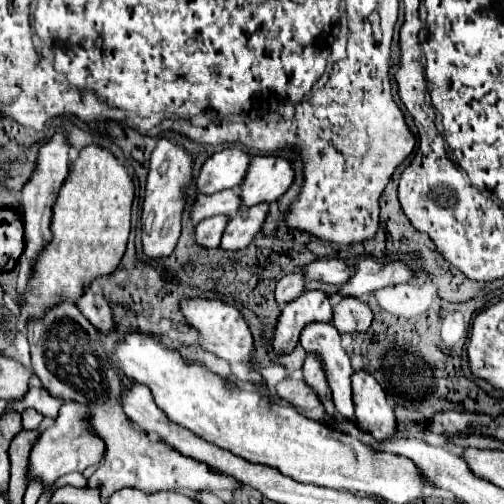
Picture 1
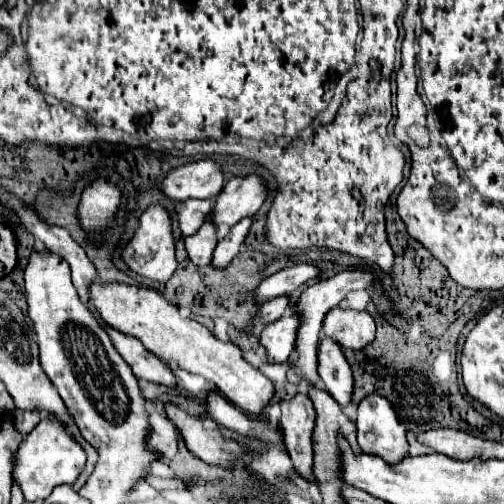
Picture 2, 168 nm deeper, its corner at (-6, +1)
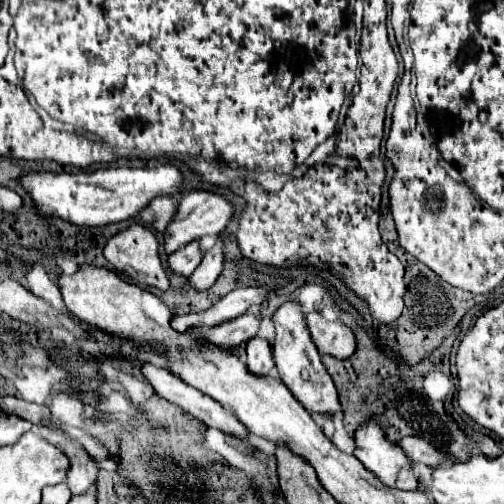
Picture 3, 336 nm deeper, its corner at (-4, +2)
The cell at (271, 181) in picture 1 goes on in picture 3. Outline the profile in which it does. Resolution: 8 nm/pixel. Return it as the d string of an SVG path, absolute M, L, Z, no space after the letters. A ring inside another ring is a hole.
M196 190L196 192L184 194L184 196L180 198L180 204L178 204L178 208L176 208L174 218L168 222L168 228L166 228L166 232L164 232L164 242L162 242L164 252L166 252L166 254L172 254L172 252L176 252L178 248L186 246L188 242L202 238L204 234L220 234L220 232L226 228L226 224L230 222L232 214L234 214L232 204L230 204L226 198L218 196L218 194L204 192L204 190Z

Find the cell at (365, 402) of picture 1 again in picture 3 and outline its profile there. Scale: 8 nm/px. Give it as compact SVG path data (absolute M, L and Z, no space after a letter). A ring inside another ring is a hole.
M368 420L362 428L356 430L354 434L356 440L356 450L354 456L364 464L366 470L370 470L382 484L390 486L390 488L400 488L400 490L416 490L418 482L412 474L410 462L408 458L402 454L402 450L398 450L398 446L394 446L388 438L386 432L376 424L376 420Z

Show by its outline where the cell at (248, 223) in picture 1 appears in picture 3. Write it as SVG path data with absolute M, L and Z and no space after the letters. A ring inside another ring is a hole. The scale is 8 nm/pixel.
M218 240L218 244L204 254L200 266L190 274L188 278L190 286L198 292L206 292L220 276L222 266L224 266L224 250L222 250L222 240Z

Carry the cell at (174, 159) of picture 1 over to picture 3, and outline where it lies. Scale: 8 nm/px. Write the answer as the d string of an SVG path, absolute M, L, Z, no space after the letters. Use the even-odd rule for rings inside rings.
M134 224L126 232L120 232L114 238L110 238L108 244L104 246L104 256L114 266L114 270L122 272L134 284L154 286L160 292L166 292L168 286L170 286L166 270L162 268L162 262L158 258L158 240L154 238L152 230L146 228L146 226L142 226L142 224Z

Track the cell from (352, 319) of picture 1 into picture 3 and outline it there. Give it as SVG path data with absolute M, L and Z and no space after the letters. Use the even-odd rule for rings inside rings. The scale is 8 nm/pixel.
M310 312L304 316L310 338L320 354L328 354L334 358L350 358L356 350L354 334L342 322L328 322L318 312Z

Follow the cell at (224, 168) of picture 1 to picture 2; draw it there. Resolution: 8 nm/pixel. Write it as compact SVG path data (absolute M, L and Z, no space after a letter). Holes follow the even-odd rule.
M212 159L192 161L168 173L162 189L174 201L186 199L216 199L224 189L226 175Z

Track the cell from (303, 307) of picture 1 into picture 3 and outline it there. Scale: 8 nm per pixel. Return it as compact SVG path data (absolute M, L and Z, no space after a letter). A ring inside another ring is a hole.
M252 338L248 342L248 346L246 346L246 352L248 352L246 368L248 368L250 374L266 376L270 372L270 368L274 366L274 362L272 362L272 346L266 340Z

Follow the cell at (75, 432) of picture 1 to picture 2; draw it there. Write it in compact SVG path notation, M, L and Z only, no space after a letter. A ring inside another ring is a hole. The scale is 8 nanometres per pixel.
M46 415L36 425L36 429L22 439L18 447L18 463L14 469L14 479L20 483L24 499L30 503L36 499L46 499L56 485L74 483L80 471L84 471L84 467L86 467L84 447L74 439L70 429L56 419L56 415Z

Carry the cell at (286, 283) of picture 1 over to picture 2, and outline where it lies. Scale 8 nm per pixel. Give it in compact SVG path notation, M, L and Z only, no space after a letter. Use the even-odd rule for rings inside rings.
M280 295L276 299L270 299L270 301L262 303L262 307L258 311L258 317L254 319L254 325L262 327L266 323L272 323L272 321L280 319L286 313L288 305L290 305L290 297L288 295Z

